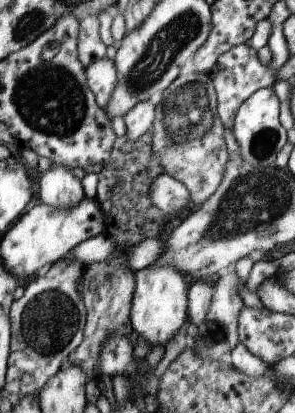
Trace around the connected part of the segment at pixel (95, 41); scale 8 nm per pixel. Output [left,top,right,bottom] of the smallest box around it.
[77,16,107,68]

